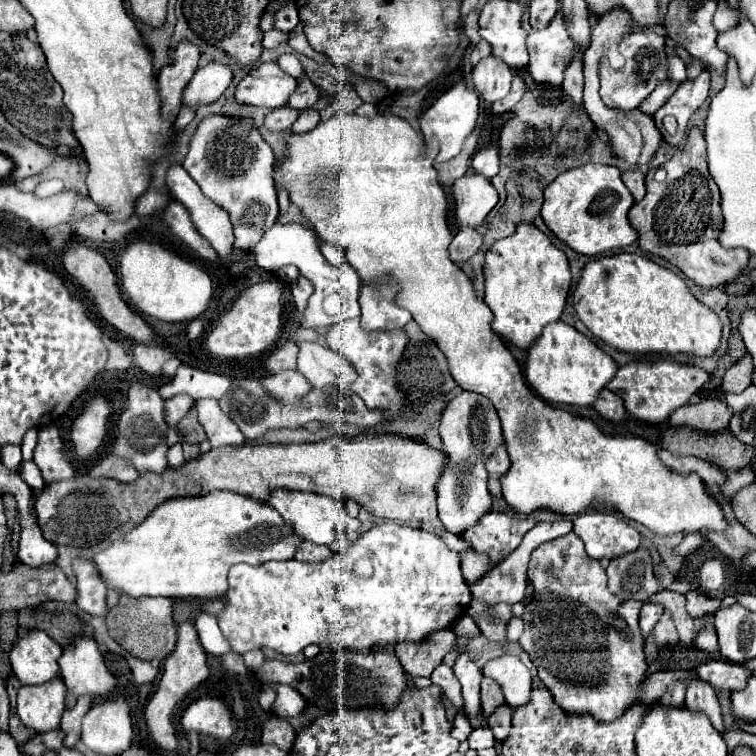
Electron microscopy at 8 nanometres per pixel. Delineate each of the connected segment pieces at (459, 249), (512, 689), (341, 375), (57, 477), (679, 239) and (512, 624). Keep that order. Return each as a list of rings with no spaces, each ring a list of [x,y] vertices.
[[[463,227],[459,229],[459,233],[453,237],[451,245],[449,245],[449,255],[451,255],[451,261],[455,265],[461,265],[465,261],[469,261],[483,245],[483,235],[475,229],[469,229],[469,227]]]
[[[501,655],[497,659],[491,659],[483,667],[483,675],[493,677],[501,685],[509,707],[519,707],[521,703],[529,701],[531,673],[521,663],[521,659],[513,655]]]
[[[309,341],[297,343],[297,347],[297,369],[301,375],[307,377],[313,389],[323,389],[331,385],[347,387],[357,381],[357,371],[349,363],[345,363],[345,359],[335,351],[329,351],[327,347]]]
[[[43,427],[39,431],[39,447],[33,453],[35,465],[41,469],[43,481],[55,483],[63,479],[71,479],[75,475],[71,463],[63,455],[63,441],[55,427]]]
[[[705,145],[703,153],[701,149],[677,151],[663,169],[667,171],[667,179],[661,183],[653,179],[653,169],[647,173],[647,195],[629,211],[629,223],[639,233],[641,251],[673,263],[687,279],[703,289],[729,285],[747,267],[751,253],[725,251],[719,243],[719,233],[723,229],[721,199],[705,161]]]
[[[513,617],[507,625],[507,641],[517,641],[523,631],[523,621],[519,617]]]

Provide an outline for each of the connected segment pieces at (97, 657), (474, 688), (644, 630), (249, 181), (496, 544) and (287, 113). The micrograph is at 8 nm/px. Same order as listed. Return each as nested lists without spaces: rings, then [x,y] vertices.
[[[89,637],[75,639],[75,647],[63,651],[59,659],[61,679],[67,685],[65,707],[73,709],[81,695],[107,697],[115,691],[117,681],[105,667],[97,643]]]
[[[459,637],[459,659],[453,667],[459,683],[461,683],[461,691],[463,691],[463,713],[469,719],[471,727],[481,727],[483,725],[483,713],[481,713],[481,695],[479,695],[479,683],[481,683],[481,671],[479,667],[469,659],[469,655],[465,653],[465,637]]]
[[[645,603],[641,607],[641,613],[639,613],[639,629],[641,629],[641,635],[647,639],[655,627],[655,623],[659,621],[659,617],[663,615],[663,607],[661,605],[651,605],[651,603]]]
[[[209,115],[189,141],[189,153],[183,161],[185,171],[197,181],[203,195],[223,207],[235,227],[235,247],[251,249],[279,217],[277,191],[273,181],[275,153],[253,125],[251,117]]]
[[[489,511],[477,525],[469,527],[461,537],[471,545],[473,551],[489,557],[489,567],[505,559],[511,551],[519,547],[525,533],[531,531],[539,521],[533,517],[517,519],[509,517],[505,511]]]
[[[281,107],[281,109],[275,109],[271,111],[267,117],[265,117],[265,127],[271,131],[271,133],[277,133],[277,135],[283,135],[291,129],[291,125],[297,121],[299,117],[299,111],[297,109],[291,109],[291,107]]]

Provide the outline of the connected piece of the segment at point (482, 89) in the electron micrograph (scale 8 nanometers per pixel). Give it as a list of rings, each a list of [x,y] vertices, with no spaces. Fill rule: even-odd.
[[[497,57],[483,59],[481,63],[477,63],[477,67],[473,67],[475,89],[487,103],[495,103],[507,97],[511,89],[511,79],[511,69]]]

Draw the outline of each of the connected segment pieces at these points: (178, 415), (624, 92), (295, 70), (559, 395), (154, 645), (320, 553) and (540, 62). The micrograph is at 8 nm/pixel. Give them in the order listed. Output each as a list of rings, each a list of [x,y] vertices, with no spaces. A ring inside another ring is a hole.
[[[171,397],[171,399],[167,399],[165,401],[165,421],[179,423],[187,415],[187,411],[191,409],[191,407],[183,405],[183,403],[189,403],[187,399],[189,397]]]
[[[629,33],[625,35],[609,53],[601,59],[601,99],[611,109],[621,109],[629,113],[631,109],[637,109],[647,95],[661,83],[665,77],[665,51],[663,51],[663,37],[655,33]]]
[[[281,55],[277,59],[277,63],[284,72],[295,78],[299,78],[304,72],[302,64],[299,63],[299,59],[295,55]]]
[[[557,321],[545,327],[535,347],[529,349],[525,375],[533,389],[549,403],[591,407],[599,399],[607,383],[615,377],[617,369],[617,363],[605,351],[601,351],[589,337],[581,335],[571,325]]]
[[[121,595],[119,603],[107,613],[109,635],[137,659],[163,661],[173,651],[173,645],[177,641],[177,627],[171,619],[171,611],[173,611],[173,601],[165,597],[133,599],[133,597]]]
[[[305,541],[299,543],[299,547],[295,551],[297,561],[321,561],[329,555],[331,555],[329,547],[321,547],[321,545],[315,545],[315,543],[305,543]]]
[[[559,11],[549,27],[531,31],[527,35],[529,49],[529,73],[537,83],[561,85],[563,71],[573,55],[573,41],[567,35],[563,23],[563,11]]]

